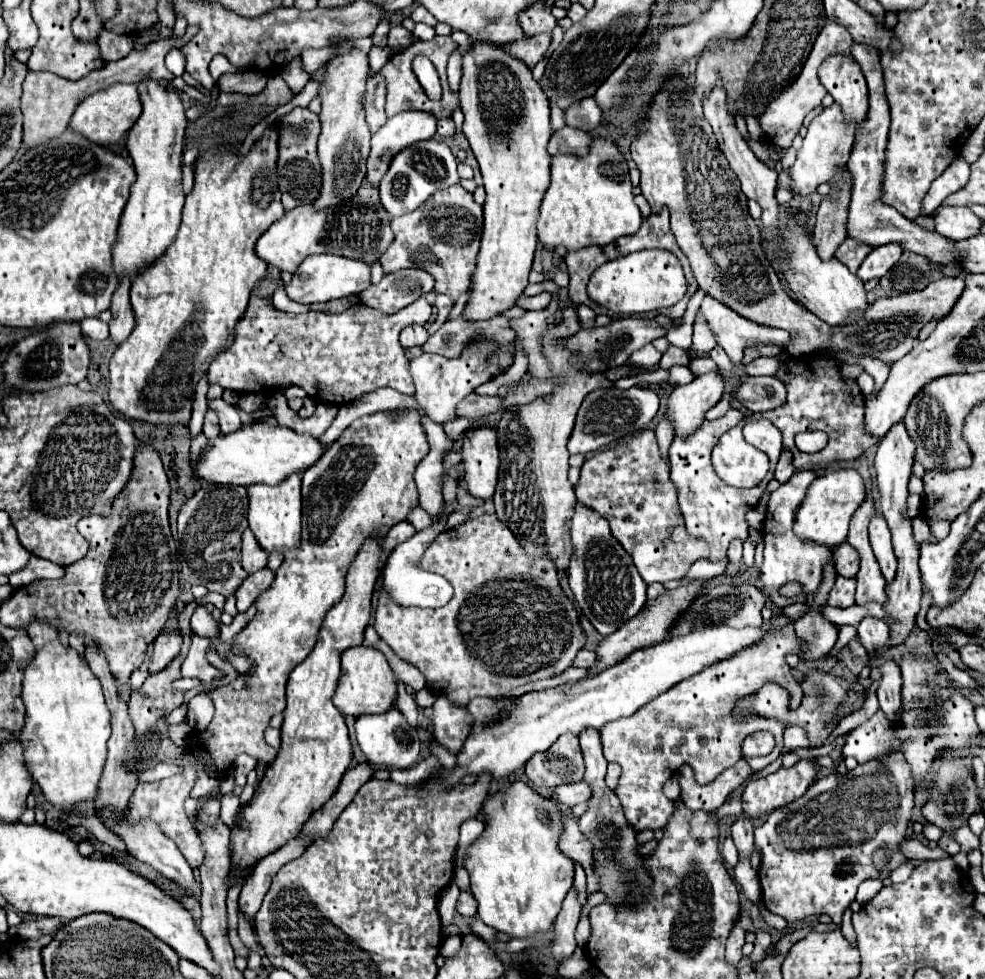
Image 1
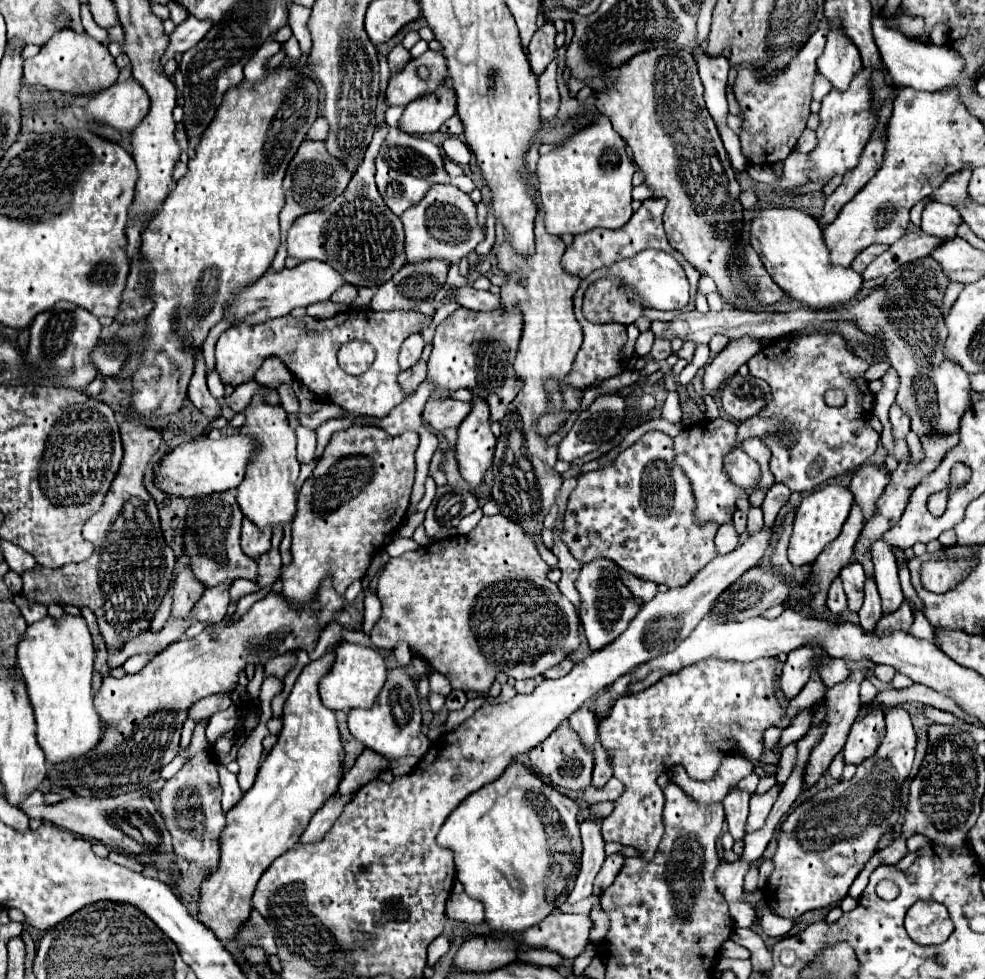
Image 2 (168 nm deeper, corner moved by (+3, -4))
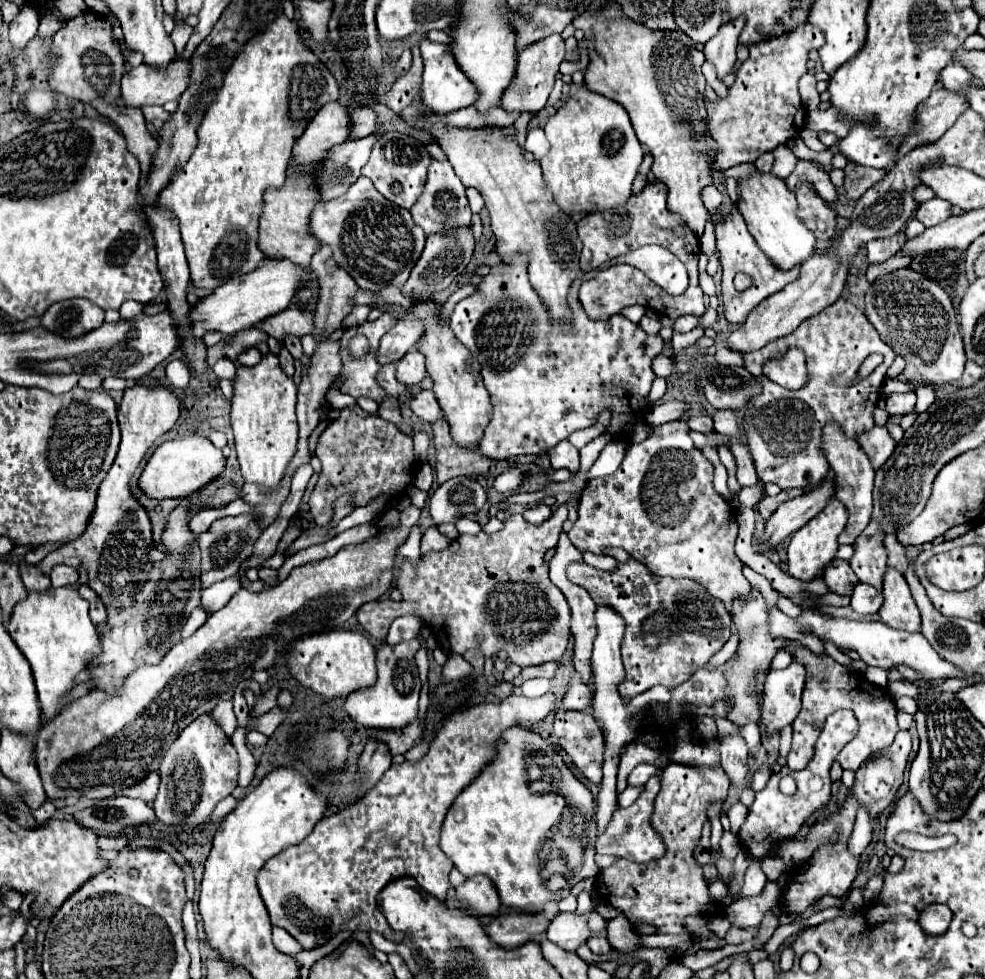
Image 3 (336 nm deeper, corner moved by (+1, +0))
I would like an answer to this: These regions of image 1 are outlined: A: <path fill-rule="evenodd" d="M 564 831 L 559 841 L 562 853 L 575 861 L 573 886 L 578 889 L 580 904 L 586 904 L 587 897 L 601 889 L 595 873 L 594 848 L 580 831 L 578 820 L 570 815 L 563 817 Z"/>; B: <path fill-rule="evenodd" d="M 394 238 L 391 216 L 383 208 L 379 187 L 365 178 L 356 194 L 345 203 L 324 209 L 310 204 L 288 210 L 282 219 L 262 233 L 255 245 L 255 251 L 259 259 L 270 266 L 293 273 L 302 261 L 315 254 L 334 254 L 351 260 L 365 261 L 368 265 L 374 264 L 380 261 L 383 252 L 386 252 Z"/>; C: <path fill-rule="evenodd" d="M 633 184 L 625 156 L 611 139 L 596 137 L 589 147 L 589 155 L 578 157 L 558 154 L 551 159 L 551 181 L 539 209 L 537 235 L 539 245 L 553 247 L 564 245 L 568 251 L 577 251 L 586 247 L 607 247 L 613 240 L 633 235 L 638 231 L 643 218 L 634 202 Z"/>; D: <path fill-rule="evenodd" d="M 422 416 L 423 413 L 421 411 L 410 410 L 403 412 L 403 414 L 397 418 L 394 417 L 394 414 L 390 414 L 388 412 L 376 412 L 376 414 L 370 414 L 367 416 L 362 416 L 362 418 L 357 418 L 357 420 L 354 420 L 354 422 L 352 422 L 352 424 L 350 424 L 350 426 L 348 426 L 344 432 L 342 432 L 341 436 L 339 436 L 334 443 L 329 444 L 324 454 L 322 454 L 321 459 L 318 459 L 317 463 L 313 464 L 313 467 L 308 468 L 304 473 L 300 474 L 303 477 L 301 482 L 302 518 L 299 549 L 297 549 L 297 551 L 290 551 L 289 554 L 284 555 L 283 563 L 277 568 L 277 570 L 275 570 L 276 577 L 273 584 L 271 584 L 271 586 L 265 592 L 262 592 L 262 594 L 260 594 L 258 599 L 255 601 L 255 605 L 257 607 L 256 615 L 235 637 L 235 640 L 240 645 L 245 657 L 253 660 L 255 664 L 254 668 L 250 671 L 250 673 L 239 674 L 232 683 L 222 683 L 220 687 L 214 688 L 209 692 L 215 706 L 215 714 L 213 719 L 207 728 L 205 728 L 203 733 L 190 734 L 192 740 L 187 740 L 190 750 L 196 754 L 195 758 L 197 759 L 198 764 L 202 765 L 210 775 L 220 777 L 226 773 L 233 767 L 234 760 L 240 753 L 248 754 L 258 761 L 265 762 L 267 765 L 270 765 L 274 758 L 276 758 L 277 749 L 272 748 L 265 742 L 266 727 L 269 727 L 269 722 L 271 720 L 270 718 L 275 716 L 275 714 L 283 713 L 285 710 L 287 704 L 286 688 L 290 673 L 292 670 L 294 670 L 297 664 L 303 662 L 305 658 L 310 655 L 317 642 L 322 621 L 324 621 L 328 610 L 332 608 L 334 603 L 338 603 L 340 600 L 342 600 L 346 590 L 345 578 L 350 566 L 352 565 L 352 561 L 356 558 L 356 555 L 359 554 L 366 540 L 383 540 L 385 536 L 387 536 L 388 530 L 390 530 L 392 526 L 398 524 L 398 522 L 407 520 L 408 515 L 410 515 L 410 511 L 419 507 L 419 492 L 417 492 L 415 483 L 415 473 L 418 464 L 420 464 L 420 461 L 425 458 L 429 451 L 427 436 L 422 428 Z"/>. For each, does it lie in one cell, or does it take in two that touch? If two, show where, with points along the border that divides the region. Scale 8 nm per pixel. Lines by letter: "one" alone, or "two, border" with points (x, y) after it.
A: two, border (575, 863), (585, 873), (586, 897)
B: one
C: one
D: one

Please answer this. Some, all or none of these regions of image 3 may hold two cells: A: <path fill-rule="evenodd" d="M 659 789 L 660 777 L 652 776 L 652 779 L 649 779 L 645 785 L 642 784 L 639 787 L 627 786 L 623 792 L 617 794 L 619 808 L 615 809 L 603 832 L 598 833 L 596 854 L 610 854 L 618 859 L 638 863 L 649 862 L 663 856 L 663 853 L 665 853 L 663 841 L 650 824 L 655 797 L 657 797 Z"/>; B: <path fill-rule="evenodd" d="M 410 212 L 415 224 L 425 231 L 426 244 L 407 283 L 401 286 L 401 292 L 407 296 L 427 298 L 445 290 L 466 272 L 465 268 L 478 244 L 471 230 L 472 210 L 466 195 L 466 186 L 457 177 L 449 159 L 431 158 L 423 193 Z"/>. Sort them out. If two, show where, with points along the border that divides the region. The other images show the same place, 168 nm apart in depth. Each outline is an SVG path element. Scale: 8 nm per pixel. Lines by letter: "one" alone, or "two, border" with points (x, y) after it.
A: two, border (644, 785), (640, 794), (630, 805), (619, 807)
B: two, border (470, 225), (434, 231), (426, 235)

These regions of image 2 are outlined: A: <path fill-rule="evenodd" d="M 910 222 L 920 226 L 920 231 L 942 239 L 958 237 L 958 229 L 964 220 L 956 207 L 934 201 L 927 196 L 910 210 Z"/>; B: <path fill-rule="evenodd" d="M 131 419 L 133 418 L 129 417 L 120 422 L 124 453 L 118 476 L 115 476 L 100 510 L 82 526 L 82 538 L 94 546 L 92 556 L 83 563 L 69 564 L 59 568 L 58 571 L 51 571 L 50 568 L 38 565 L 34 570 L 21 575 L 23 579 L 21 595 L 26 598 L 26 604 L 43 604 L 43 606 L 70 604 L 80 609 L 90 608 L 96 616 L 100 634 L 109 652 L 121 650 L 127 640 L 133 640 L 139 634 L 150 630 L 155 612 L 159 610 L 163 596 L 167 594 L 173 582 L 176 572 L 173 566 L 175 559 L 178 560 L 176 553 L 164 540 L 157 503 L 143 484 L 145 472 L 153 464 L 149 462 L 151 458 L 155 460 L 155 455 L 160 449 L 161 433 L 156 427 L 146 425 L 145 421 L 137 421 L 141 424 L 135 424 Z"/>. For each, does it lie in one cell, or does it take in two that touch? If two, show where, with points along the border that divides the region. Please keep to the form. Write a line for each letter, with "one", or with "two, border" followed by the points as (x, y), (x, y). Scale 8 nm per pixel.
A: two, border (934, 201), (931, 201), (922, 210), (920, 225)
B: one

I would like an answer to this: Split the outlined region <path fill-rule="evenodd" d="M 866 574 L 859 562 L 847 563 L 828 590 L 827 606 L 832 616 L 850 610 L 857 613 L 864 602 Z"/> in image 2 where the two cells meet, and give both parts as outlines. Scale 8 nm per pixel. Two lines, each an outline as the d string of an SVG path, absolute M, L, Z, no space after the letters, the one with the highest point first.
M859 562L847 563L841 569L838 577L841 580L844 592L848 600L848 610L857 613L864 602L864 585L866 574Z
M838 577L835 578L828 590L827 606L832 616L839 616L848 609L847 596Z

